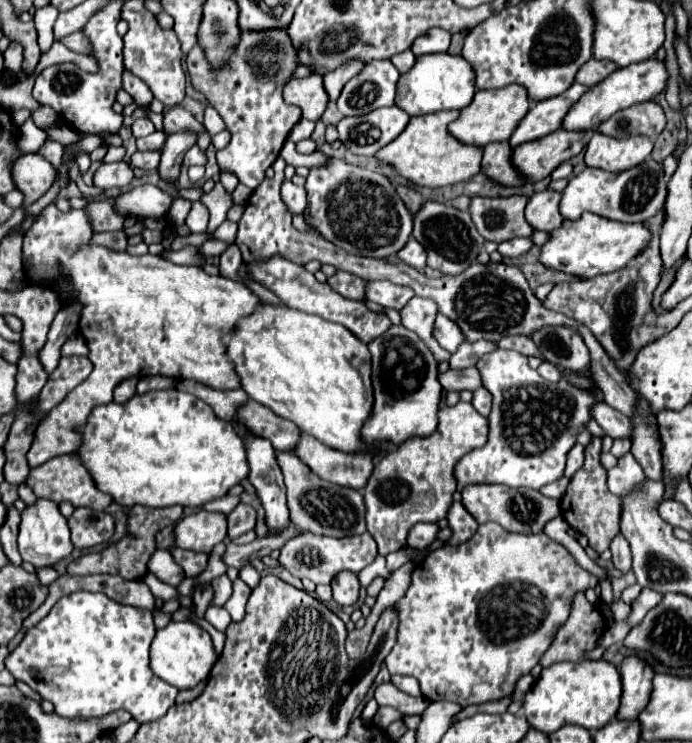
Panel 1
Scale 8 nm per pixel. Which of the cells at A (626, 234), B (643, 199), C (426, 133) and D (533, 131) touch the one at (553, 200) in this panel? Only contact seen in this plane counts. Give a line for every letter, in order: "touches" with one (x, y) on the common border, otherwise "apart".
A: touches (558, 226)
B: touches (559, 206)
C: apart
D: apart

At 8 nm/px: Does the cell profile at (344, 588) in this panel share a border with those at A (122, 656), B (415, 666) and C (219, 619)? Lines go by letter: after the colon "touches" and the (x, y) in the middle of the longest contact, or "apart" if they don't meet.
A: apart
B: apart
C: apart

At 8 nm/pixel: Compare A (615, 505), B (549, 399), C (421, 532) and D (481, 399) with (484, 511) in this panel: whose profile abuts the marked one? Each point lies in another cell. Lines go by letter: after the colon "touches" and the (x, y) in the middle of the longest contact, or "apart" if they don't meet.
A: touches (559, 507)
B: touches (501, 484)
C: apart
D: apart

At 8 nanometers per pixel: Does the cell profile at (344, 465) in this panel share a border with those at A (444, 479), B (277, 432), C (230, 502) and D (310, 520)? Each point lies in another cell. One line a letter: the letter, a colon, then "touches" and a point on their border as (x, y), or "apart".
A: touches (370, 476)
B: touches (297, 442)
C: apart
D: touches (324, 478)

